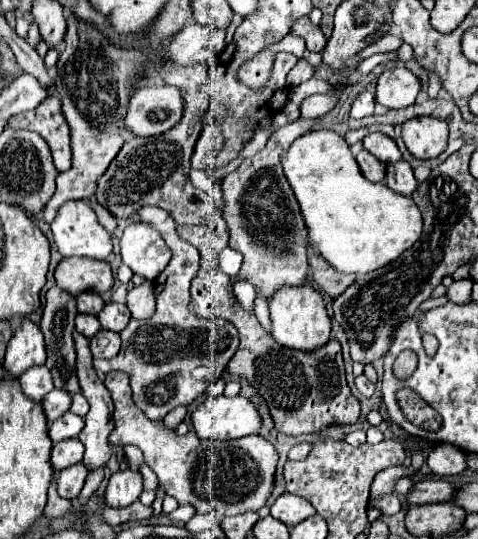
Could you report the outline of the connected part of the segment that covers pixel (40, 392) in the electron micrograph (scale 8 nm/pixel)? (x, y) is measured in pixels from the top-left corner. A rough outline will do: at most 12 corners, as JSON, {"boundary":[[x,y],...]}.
{"boundary":[[45,366],[21,374],[23,394],[33,402],[43,402],[55,388]]}

